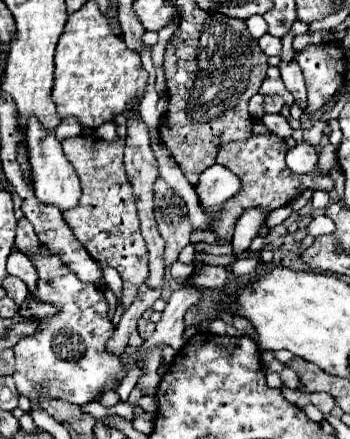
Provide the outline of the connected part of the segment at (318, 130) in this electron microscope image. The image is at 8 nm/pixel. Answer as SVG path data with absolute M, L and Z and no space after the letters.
M316 121L310 129L304 131L304 141L310 143L310 145L318 145L320 139L322 139L322 135L324 135L324 129L326 129L326 123Z

